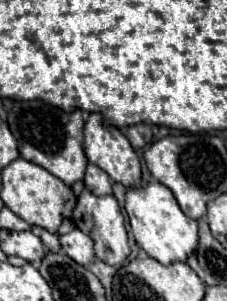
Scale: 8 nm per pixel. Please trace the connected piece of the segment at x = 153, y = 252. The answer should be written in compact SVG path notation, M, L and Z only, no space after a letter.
M150 181L146 187L128 189L124 209L128 213L132 235L138 247L144 249L152 259L160 261L162 265L172 265L172 263L184 263L188 261L190 255L194 255L200 239L198 221L182 213L174 193L166 185L158 181Z

